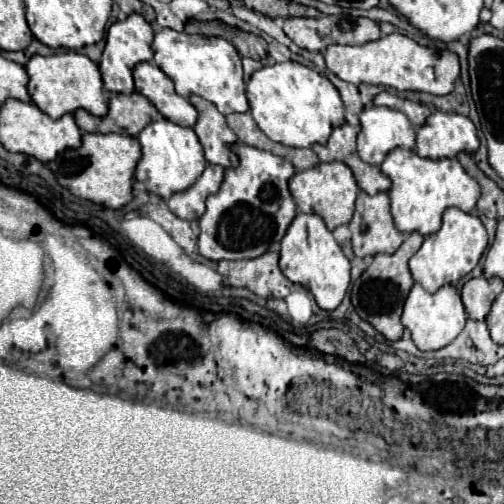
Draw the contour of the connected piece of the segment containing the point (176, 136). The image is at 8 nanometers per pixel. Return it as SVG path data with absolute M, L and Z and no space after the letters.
M158 118L150 122L140 134L138 134L140 146L142 146L142 158L136 164L134 178L146 186L148 192L168 200L172 194L186 190L196 182L196 178L206 168L204 150L196 138L196 132L192 128L178 126L174 122L168 122L166 118Z

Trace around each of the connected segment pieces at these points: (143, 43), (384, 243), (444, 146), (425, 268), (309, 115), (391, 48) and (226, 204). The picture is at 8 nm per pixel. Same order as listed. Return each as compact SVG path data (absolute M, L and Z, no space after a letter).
M130 14L126 20L114 22L110 26L110 30L106 34L106 48L104 48L102 60L98 64L104 88L108 92L118 92L118 94L132 94L134 92L132 70L138 62L152 58L152 38L154 38L154 30L144 20L142 14Z
M358 192L354 218L348 224L352 232L352 250L358 258L374 254L392 254L404 242L404 234L394 228L390 198L386 192L374 196Z
M434 112L418 130L416 154L422 158L456 158L460 152L474 154L480 146L476 128L468 116Z
M446 208L438 232L424 238L422 248L410 258L410 272L414 280L428 292L436 292L444 284L456 284L478 264L488 246L488 232L478 216L462 212L460 208Z
M280 62L256 70L246 86L250 114L258 128L274 142L294 148L324 144L334 126L344 124L344 104L336 86L316 70L298 62Z
M388 34L380 40L366 42L362 46L340 46L332 44L324 50L326 68L338 78L352 84L382 84L400 92L418 91L428 94L450 94L454 82L460 76L458 56L450 50L436 50L414 42L404 34Z
M234 142L230 150L238 156L240 164L226 170L220 190L206 198L206 212L200 218L198 248L208 260L244 260L278 250L280 240L296 216L296 204L288 190L294 166L272 152L244 142Z

